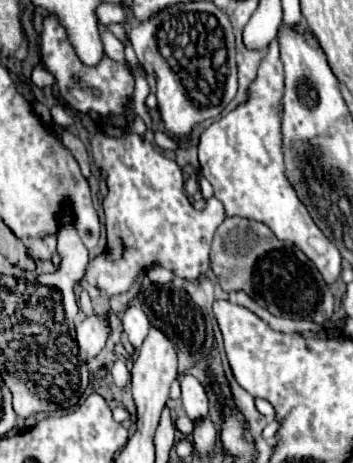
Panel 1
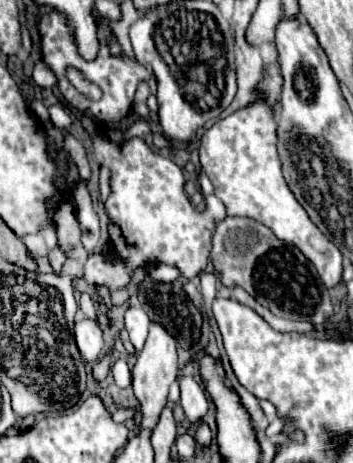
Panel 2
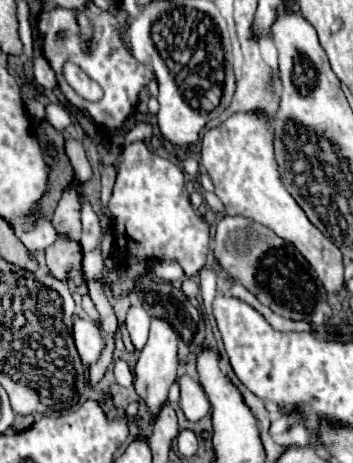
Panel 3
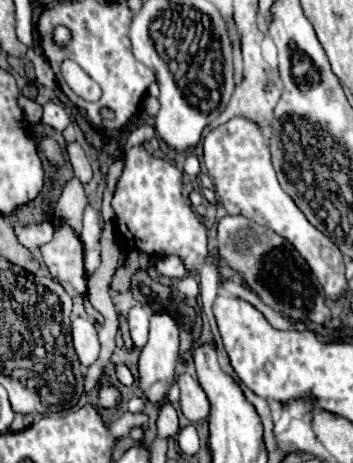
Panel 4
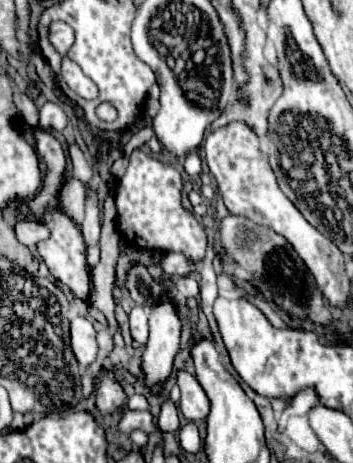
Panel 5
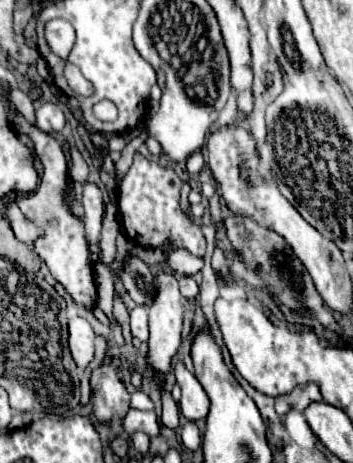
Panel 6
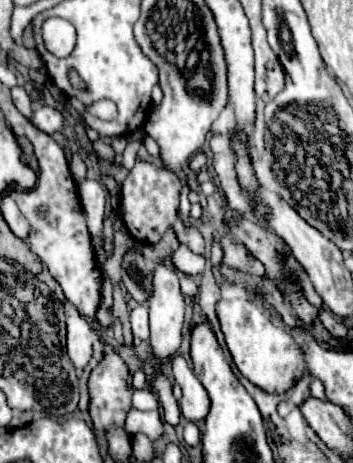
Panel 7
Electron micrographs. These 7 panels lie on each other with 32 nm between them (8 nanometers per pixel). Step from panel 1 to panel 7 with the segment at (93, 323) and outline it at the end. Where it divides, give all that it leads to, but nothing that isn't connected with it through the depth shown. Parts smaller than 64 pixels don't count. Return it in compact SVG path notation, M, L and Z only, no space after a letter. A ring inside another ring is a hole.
M82 316L66 318L66 350L68 350L68 358L72 360L78 372L88 364L92 356L94 340L96 334Z

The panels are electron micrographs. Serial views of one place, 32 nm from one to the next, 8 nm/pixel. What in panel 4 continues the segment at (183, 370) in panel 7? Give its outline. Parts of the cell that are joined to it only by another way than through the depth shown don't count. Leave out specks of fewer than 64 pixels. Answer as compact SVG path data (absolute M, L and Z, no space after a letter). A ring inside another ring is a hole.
M180 374L178 376L178 386L180 386L180 410L190 422L198 422L208 418L210 412L210 402L206 392L200 388L198 380L194 380L190 374Z

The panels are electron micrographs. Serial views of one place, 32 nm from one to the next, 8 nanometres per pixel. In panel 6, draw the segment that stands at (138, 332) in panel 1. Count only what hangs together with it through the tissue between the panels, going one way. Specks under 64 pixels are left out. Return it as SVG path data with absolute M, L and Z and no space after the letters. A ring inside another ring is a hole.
M147 305L136 306L130 312L130 329L132 336L141 342L147 342L149 339L148 327L149 308Z

